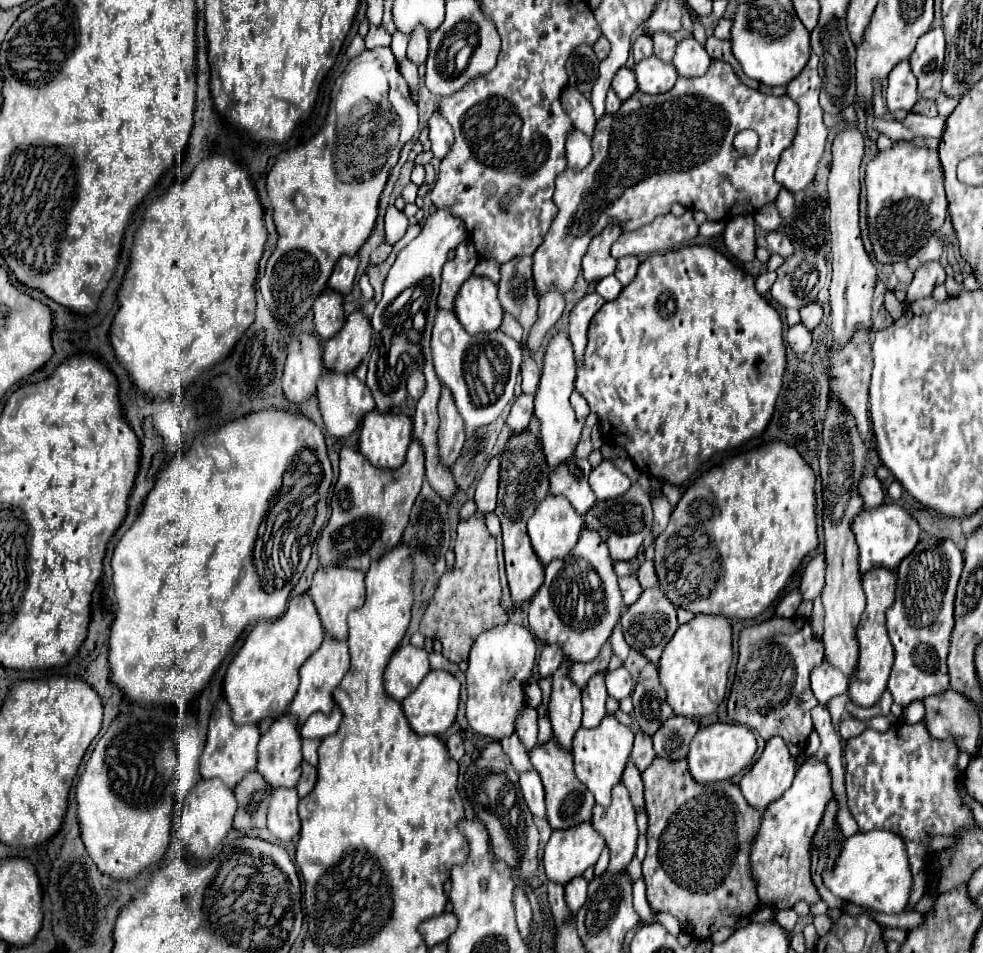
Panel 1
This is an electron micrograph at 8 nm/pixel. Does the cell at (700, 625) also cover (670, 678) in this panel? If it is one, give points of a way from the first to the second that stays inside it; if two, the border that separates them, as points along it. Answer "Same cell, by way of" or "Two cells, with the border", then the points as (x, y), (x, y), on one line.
Same cell, by way of (701, 651), (673, 681)

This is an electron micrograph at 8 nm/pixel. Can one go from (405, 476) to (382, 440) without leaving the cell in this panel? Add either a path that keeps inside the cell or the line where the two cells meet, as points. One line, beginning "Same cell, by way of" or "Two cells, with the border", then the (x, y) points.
Two cells, with the border (358, 448), (359, 452), (375, 468), (395, 471), (405, 463), (408, 449), (414, 439)

